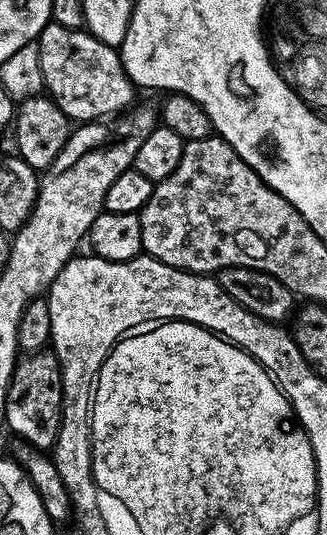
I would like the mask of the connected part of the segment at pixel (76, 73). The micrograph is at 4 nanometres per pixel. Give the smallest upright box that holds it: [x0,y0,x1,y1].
[36,21,136,123]

